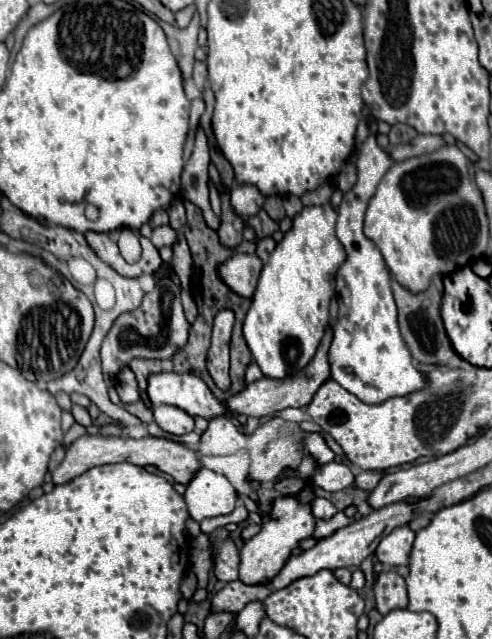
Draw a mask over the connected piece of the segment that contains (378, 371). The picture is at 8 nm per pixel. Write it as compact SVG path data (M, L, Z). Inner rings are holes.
M374 135L366 139L364 145L358 147L358 181L356 185L344 193L342 203L338 205L338 223L336 235L346 249L346 263L336 273L336 299L340 305L338 323L332 327L332 343L330 343L330 375L338 381L346 391L356 395L360 401L376 405L390 397L402 397L412 391L424 387L424 371L420 365L412 363L412 355L398 331L396 321L396 303L390 287L390 273L384 265L382 253L364 237L364 213L368 201L372 199L376 185L384 177L384 173L392 167L390 155L376 145ZM350 367L354 375L344 369Z

